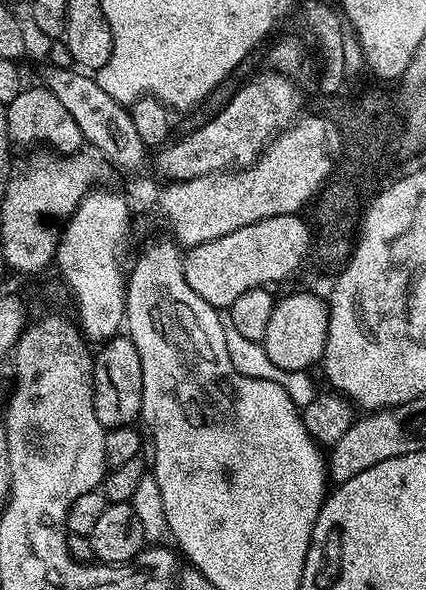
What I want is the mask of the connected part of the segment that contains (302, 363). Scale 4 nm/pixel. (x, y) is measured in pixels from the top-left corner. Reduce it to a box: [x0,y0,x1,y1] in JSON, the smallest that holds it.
[263,293,329,371]

